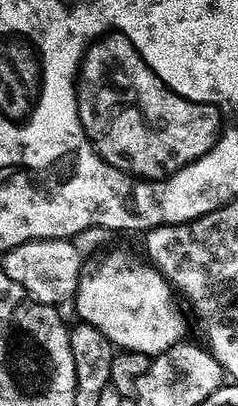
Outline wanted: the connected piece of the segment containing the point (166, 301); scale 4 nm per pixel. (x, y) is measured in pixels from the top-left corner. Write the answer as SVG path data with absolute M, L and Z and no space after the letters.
M123 250L106 254L92 270L84 269L79 276L73 295L78 321L100 330L119 350L154 356L180 345L186 339L183 337L187 334L188 315L163 275L146 261L130 258Z

